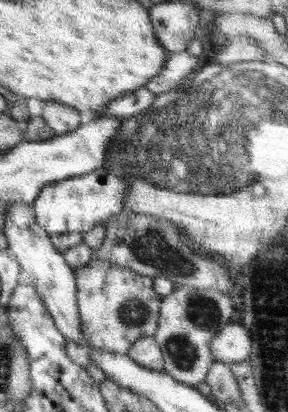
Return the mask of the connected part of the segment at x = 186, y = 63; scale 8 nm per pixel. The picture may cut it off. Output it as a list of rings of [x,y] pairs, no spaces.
[[[171,52],[162,72],[153,77],[146,88],[156,95],[169,93],[169,91],[177,89],[190,74],[200,69],[200,65],[197,56],[193,56],[189,52]]]

